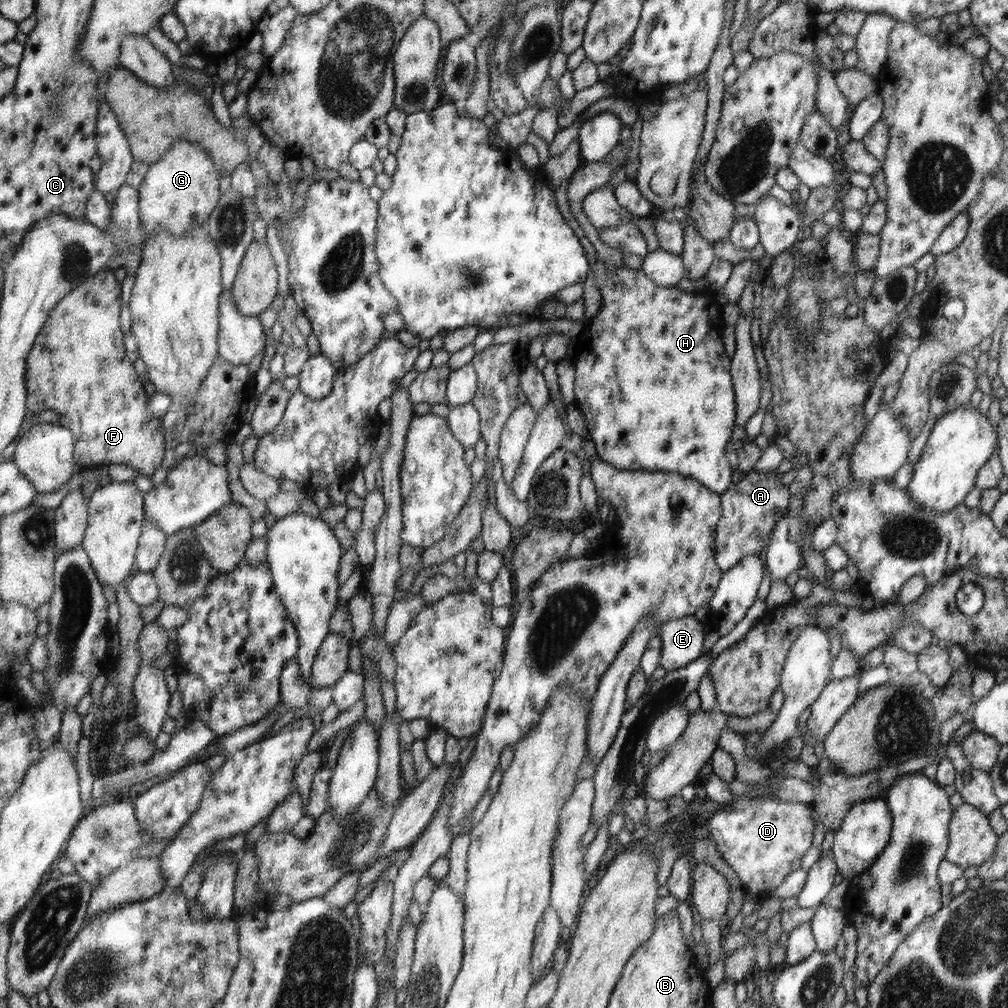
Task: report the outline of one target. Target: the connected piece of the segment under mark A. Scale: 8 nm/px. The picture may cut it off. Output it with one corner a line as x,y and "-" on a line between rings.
752,470
732,483
730,489
723,492
722,516
714,534
714,558
721,571
726,572
738,565
748,554
760,554
771,541
771,534
774,532
775,526
785,517
786,506
790,502
788,486
781,482
781,477
782,474
778,474
776,471
755,472

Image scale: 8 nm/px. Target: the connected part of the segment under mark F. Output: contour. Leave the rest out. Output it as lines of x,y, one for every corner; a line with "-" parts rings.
104,269
95,274
94,277
89,278
84,284
80,284
78,288
71,290
54,309
51,310
47,322
40,330
35,344
32,346
31,352
26,358
26,382
27,382
27,410
29,415
40,415
47,410
56,411
59,414
61,422
58,426
66,427
73,434
76,434
76,449
75,460
83,469
108,467
109,465
125,464
130,465
132,469
136,469
140,476
151,477
158,468
162,467
162,461
167,450
165,442
165,428
162,416
153,416
148,409
148,402
150,396
144,392
144,386
136,374
134,365
126,358
124,352
124,342
122,342
122,330
120,330
120,282
116,280
114,272

